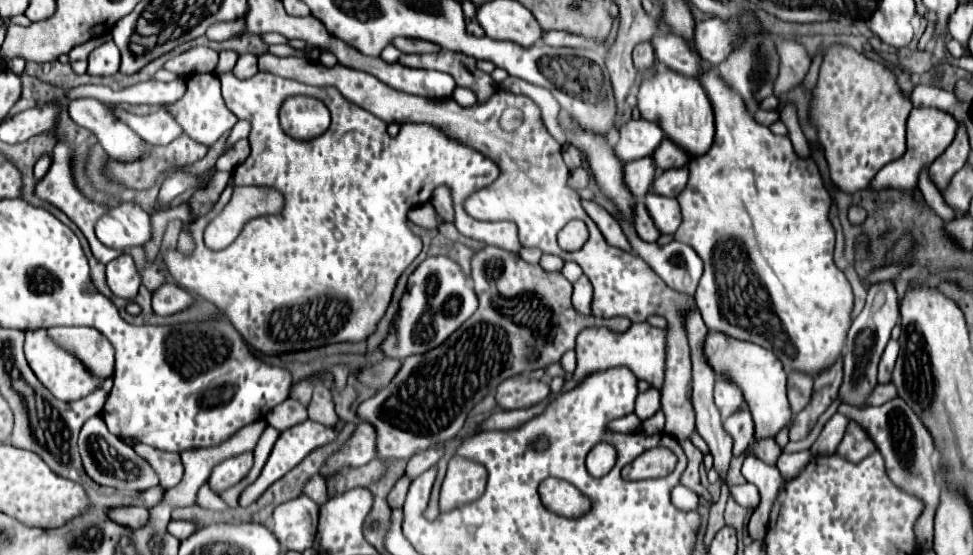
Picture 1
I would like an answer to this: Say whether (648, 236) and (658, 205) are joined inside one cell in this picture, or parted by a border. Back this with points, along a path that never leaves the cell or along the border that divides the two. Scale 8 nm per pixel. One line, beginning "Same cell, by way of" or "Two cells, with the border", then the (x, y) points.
Two cells, with the border (643, 200), (657, 230), (660, 230), (660, 235)

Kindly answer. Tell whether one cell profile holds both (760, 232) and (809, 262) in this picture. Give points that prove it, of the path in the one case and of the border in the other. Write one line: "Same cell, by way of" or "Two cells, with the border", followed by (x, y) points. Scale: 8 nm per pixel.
Same cell, by way of (790, 248)

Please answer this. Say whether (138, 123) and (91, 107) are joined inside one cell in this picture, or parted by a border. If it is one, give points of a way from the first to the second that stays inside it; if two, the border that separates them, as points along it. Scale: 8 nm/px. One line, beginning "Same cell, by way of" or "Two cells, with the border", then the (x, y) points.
Two cells, with the border (113, 106), (114, 113), (127, 126), (129, 126), (131, 130), (134, 130), (144, 140), (145, 144)

